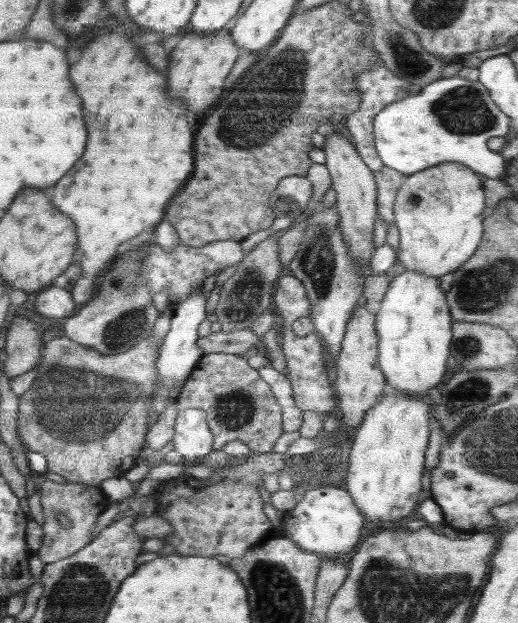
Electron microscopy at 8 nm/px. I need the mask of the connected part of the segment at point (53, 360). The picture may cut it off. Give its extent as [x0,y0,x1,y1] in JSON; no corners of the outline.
[17,337,164,486]

